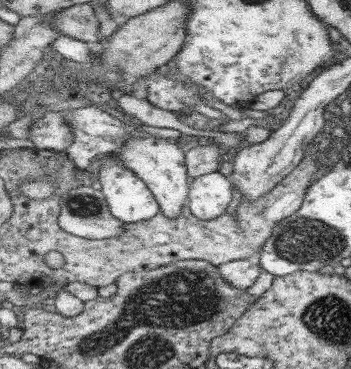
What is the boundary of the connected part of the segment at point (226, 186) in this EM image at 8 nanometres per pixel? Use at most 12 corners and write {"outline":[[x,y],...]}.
{"outline":[[217,171],[195,177],[189,208],[219,220],[235,198],[233,182]]}

